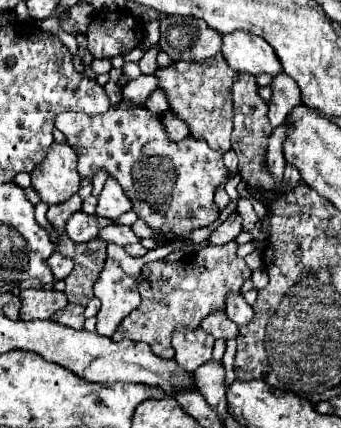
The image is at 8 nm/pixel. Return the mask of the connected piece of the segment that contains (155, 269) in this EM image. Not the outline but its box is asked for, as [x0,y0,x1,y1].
[116,242,250,358]

